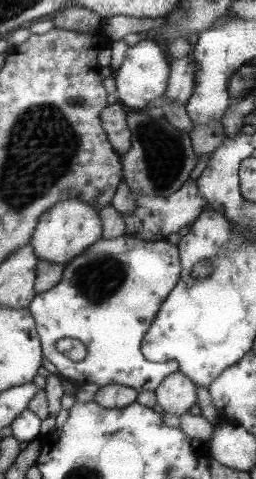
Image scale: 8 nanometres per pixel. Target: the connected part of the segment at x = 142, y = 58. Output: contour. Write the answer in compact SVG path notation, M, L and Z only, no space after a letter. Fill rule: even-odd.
M140 40L137 44L129 47L126 57L120 68L114 72L118 102L134 109L146 109L149 101L156 97L163 97L169 87L169 77L172 63L168 63L166 54L152 40Z

